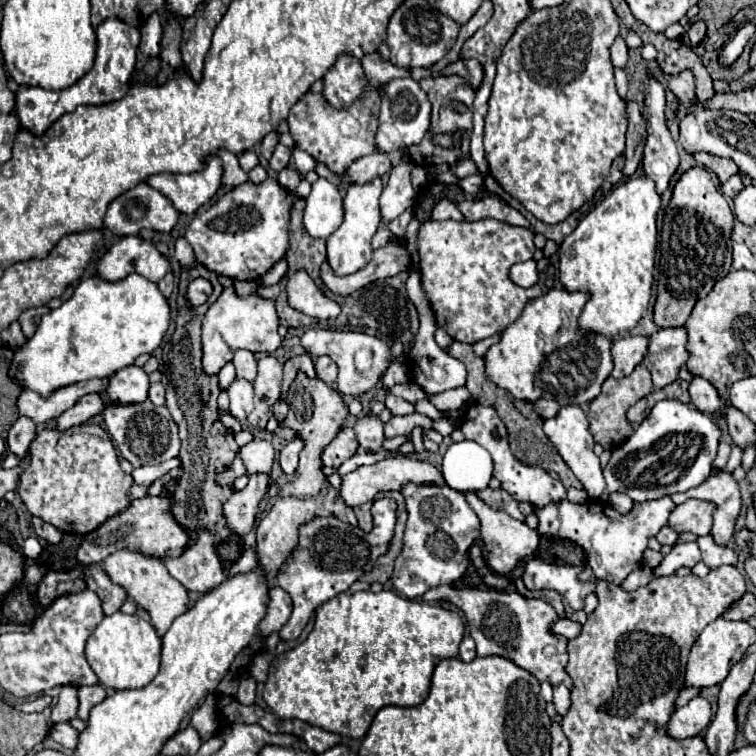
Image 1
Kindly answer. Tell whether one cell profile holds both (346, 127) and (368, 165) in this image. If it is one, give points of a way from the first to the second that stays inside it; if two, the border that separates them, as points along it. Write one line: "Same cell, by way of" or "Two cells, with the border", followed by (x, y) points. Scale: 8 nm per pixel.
Two cells, with the border (318, 163), (326, 164), (331, 172), (342, 174), (346, 173), (347, 168), (355, 160), (373, 154), (377, 150)

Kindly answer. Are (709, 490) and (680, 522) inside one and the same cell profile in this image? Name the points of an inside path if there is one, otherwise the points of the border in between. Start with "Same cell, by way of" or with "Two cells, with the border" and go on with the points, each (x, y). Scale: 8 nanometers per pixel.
Two cells, with the border (676, 505), (686, 502), (689, 498), (714, 502), (717, 505), (717, 509), (712, 517), (711, 533)

